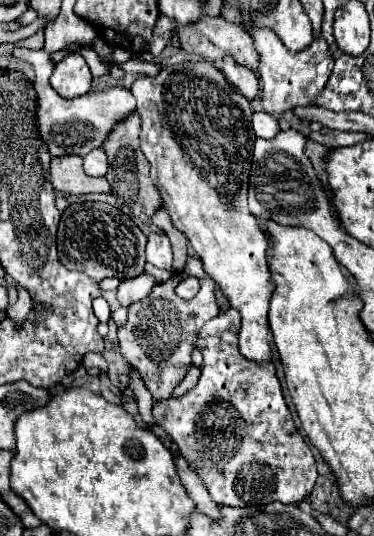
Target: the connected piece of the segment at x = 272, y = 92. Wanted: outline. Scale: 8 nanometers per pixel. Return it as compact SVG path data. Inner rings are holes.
M249 27L247 33L253 39L257 57L259 57L259 79L261 79L261 101L263 101L263 109L269 115L279 117L281 113L293 109L293 107L303 107L303 105L313 105L313 99L323 91L331 71L333 71L333 55L329 51L327 41L323 39L323 35L313 37L311 45L303 51L289 51L281 39L265 27Z

